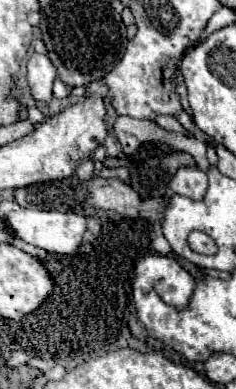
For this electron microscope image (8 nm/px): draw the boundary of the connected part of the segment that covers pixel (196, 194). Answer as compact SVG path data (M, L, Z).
M182 169L178 175L174 175L170 189L178 195L184 195L192 201L200 201L208 189L208 177L200 169Z

